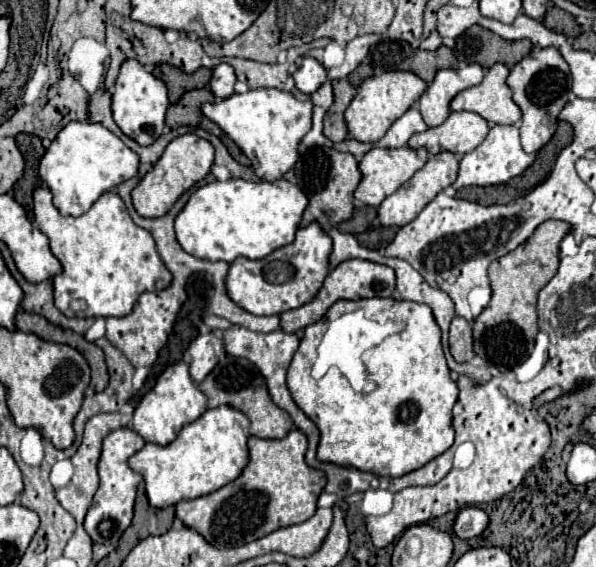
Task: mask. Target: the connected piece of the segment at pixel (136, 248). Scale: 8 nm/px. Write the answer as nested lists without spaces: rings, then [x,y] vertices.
[[[39,186],[33,192],[33,214],[35,214],[35,222],[37,222],[39,230],[43,234],[47,234],[47,238],[51,242],[51,252],[63,266],[63,272],[59,272],[53,278],[53,290],[55,290],[55,306],[69,318],[75,318],[75,316],[83,316],[83,318],[127,316],[133,310],[133,304],[137,302],[137,298],[143,290],[161,290],[161,288],[169,286],[171,272],[165,268],[165,264],[155,248],[153,236],[131,220],[123,200],[119,198],[119,194],[115,190],[101,194],[99,200],[85,214],[75,218],[75,216],[59,214],[59,210],[53,206],[51,190],[45,186]]]

